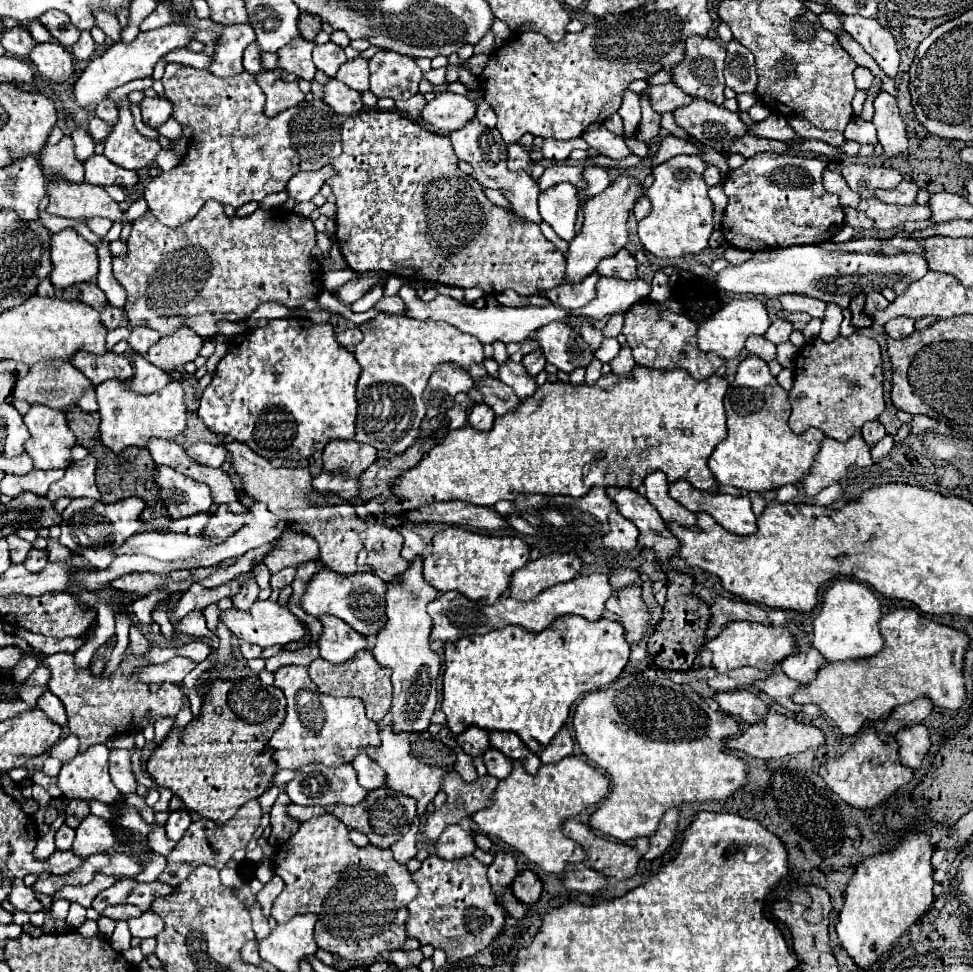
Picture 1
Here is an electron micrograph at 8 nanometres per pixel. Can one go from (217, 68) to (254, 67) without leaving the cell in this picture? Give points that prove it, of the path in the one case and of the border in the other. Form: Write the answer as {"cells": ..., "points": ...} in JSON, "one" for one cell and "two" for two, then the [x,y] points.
{"cells":"two","points":[[245,72],[242,63],[243,52],[252,43],[256,42]]}

